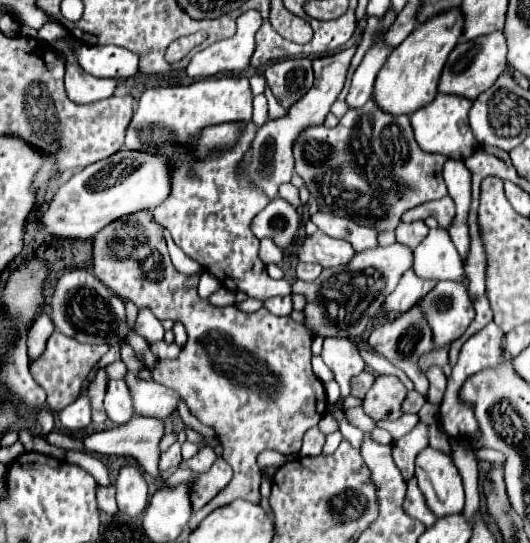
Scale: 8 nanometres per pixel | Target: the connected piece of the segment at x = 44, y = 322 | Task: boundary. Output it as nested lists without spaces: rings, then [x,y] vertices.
[[[42,313],[36,317],[34,325],[28,331],[28,357],[36,359],[38,353],[44,351],[44,341],[52,335],[54,323],[50,319],[50,313]]]

